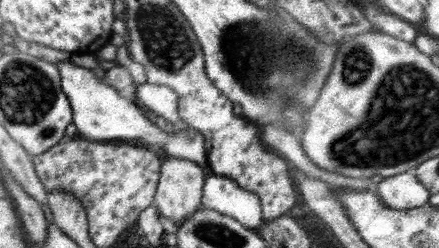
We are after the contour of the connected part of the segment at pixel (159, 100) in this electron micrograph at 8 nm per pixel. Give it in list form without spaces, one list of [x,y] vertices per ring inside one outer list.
[[[135,85],[135,98],[140,106],[146,106],[157,116],[162,116],[177,131],[189,128],[177,114],[178,94],[167,86]]]

